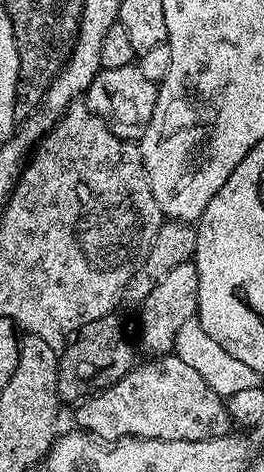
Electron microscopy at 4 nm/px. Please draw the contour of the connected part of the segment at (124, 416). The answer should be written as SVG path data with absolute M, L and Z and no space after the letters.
M159 356L154 360L147 360L147 363L136 365L131 371L127 373L121 380L117 380L117 384L106 386L105 389L100 390L80 401L74 407L75 422L74 425L80 430L87 431L88 434L95 435L96 438L104 438L109 443L117 442L126 439L128 436L133 438L152 438L153 440L169 440L169 441L187 441L201 442L209 438L221 438L228 433L227 430L233 426L233 421L227 412L227 403L223 395L213 392L213 388L209 388L209 384L205 384L205 380L201 380L201 375L189 368L189 364L185 364L185 360L176 358L174 356Z

